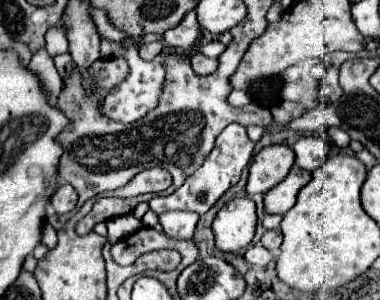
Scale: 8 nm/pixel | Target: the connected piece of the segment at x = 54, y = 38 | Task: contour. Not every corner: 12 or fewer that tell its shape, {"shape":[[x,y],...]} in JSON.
{"shape":[[60,27],[46,33],[46,49],[54,57],[68,51],[68,41]]}

